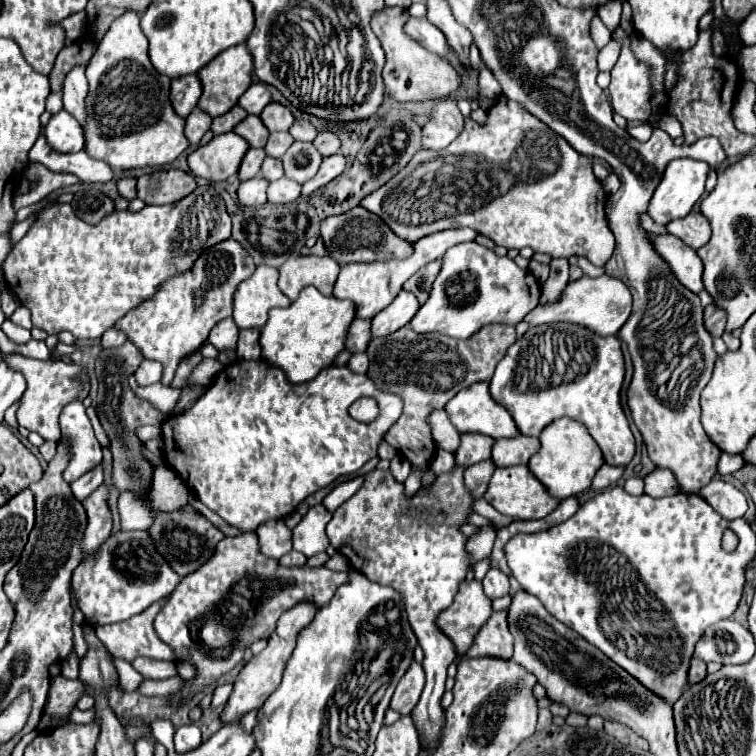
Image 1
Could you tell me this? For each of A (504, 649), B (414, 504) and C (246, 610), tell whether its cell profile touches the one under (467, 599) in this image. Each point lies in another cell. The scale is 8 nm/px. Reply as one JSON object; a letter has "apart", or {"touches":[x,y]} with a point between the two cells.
{"A":{"touches":[475,634]},"B":{"touches":[438,626]},"C":"apart"}

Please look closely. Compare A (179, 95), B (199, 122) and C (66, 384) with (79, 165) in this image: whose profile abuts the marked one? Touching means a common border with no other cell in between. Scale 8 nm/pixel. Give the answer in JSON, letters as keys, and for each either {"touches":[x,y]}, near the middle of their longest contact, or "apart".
{"A":"apart","B":"apart","C":"apart"}

